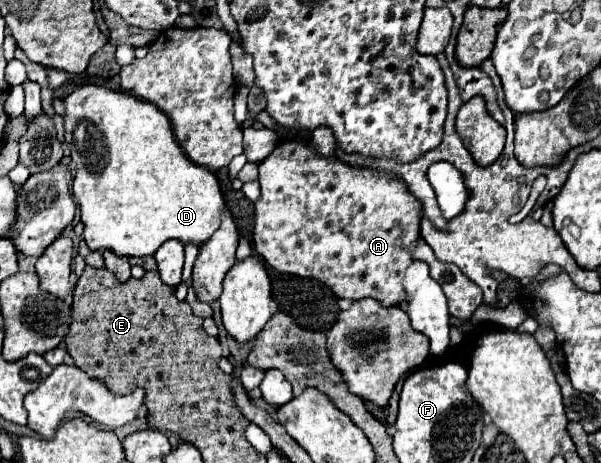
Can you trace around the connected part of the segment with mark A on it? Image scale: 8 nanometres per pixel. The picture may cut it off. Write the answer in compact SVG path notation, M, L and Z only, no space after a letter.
M288 140L288 142L278 144L274 148L274 152L260 164L260 190L262 190L262 196L256 202L254 248L274 270L278 270L282 274L298 274L302 278L316 278L316 280L324 282L338 298L358 300L358 298L370 296L370 298L380 300L384 306L396 306L402 302L402 276L412 260L406 246L410 246L410 244L414 244L414 240L418 240L418 222L422 216L418 200L408 192L408 188L402 180L398 180L396 176L376 172L376 170L368 170L368 168L350 168L336 158L318 156L306 142L290 142Z

